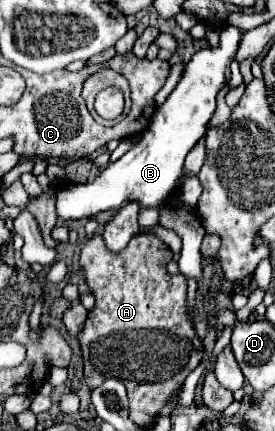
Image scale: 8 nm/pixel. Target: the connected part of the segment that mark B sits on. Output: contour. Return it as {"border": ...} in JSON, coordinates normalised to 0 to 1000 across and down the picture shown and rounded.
{"border":[[[818,60],[804,70],[796,107],[738,111],[702,125],[673,148],[665,176],[615,227],[564,255],[549,288],[520,306],[513,329],[498,329],[455,362],[375,390],[375,399],[309,427],[244,427],[207,450],[207,506],[287,510],[331,506],[382,487],[425,487],[462,464],[505,464],[524,480],[582,483],[622,445],[636,441],[651,413],[665,408],[665,371],[680,353],[745,311],[745,292],[782,260],[782,223],[840,181],[840,144],[855,139],[855,116],[876,97],[884,70],[862,60]]]}

